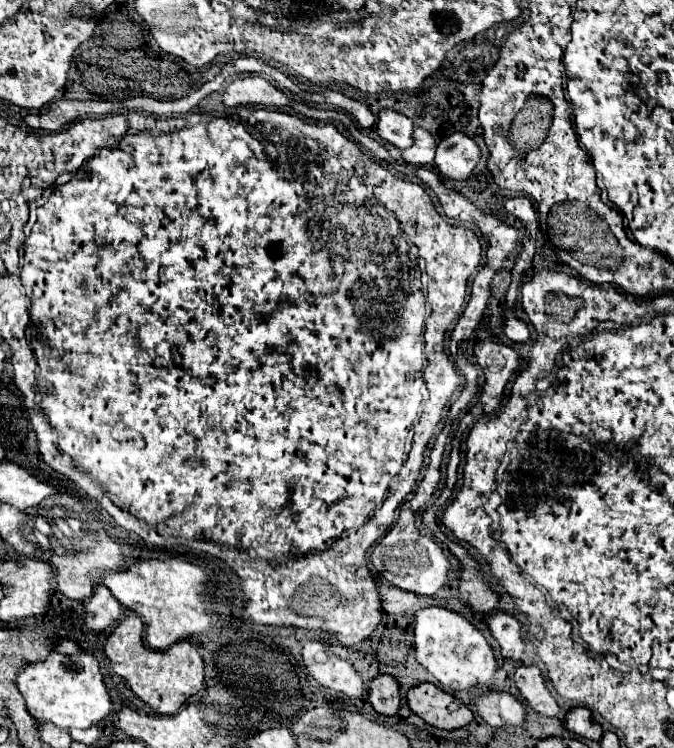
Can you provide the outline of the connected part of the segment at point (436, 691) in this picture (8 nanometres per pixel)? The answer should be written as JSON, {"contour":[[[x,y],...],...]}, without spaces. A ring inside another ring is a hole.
{"contour":[[[422,683],[410,689],[406,699],[416,715],[438,729],[458,729],[474,721],[474,713],[468,705],[432,683]]]}

